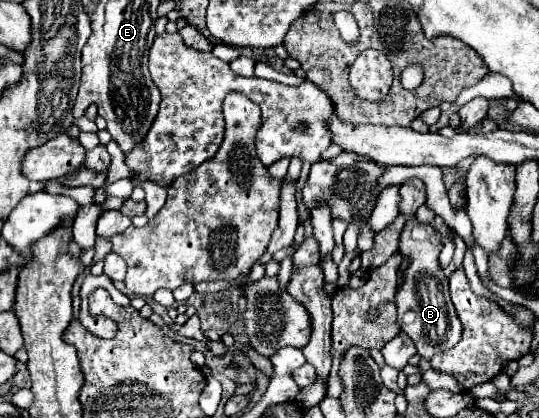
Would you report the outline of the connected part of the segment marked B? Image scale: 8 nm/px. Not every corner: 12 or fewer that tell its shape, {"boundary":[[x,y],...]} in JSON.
{"boundary":[[400,187],[408,259],[398,325],[418,355],[452,349],[462,327],[438,255],[442,239],[416,219],[426,189]]}

